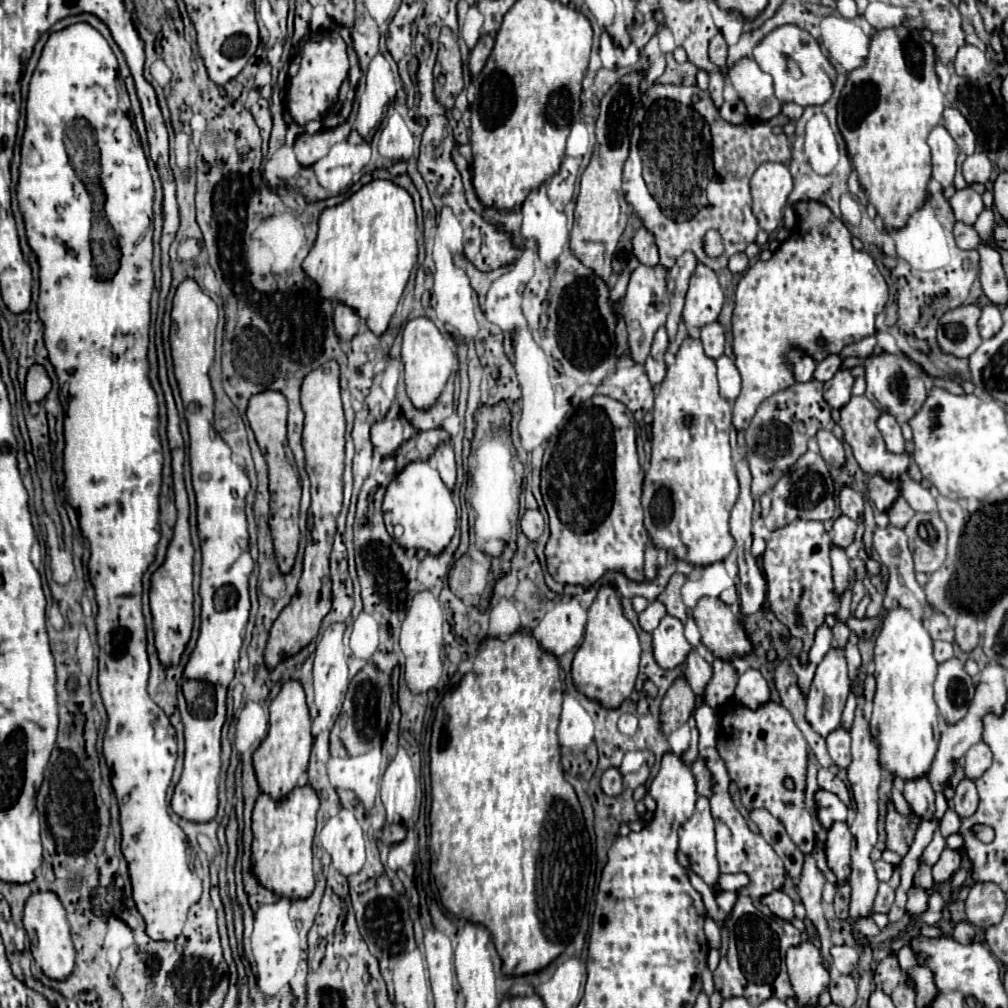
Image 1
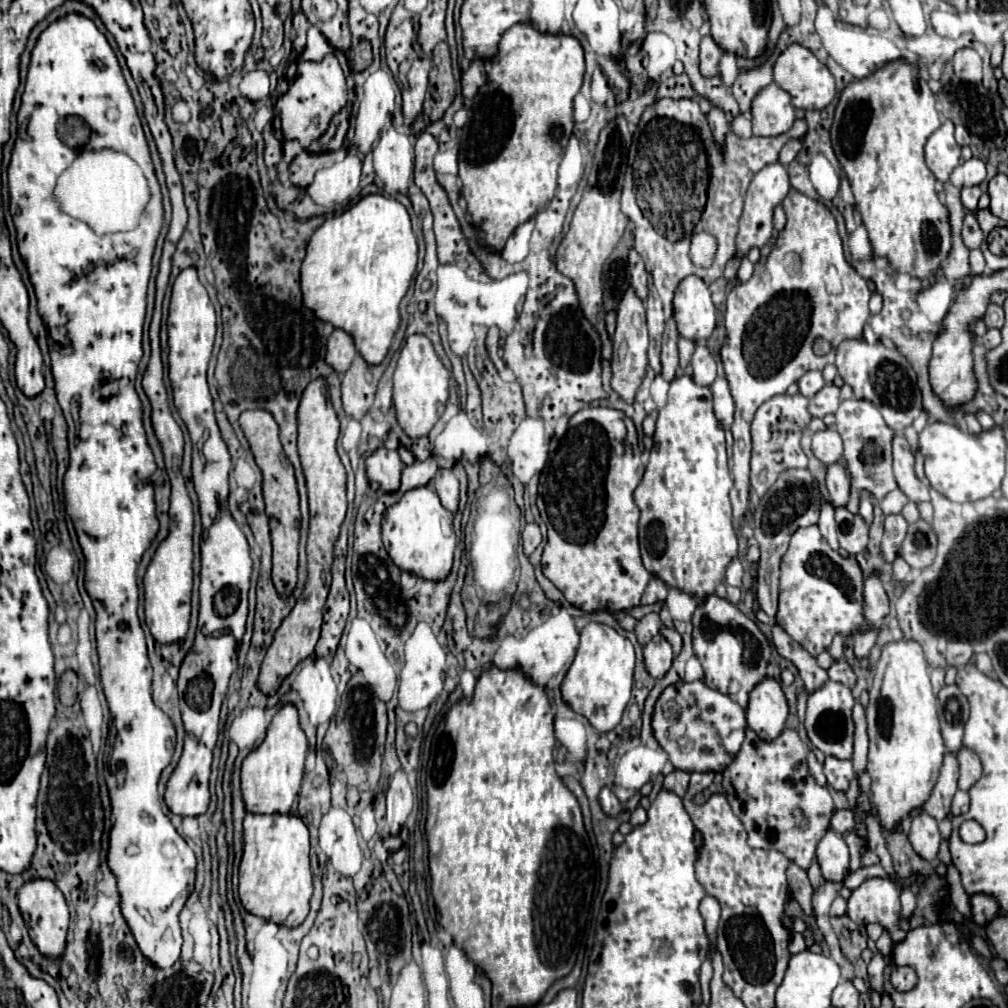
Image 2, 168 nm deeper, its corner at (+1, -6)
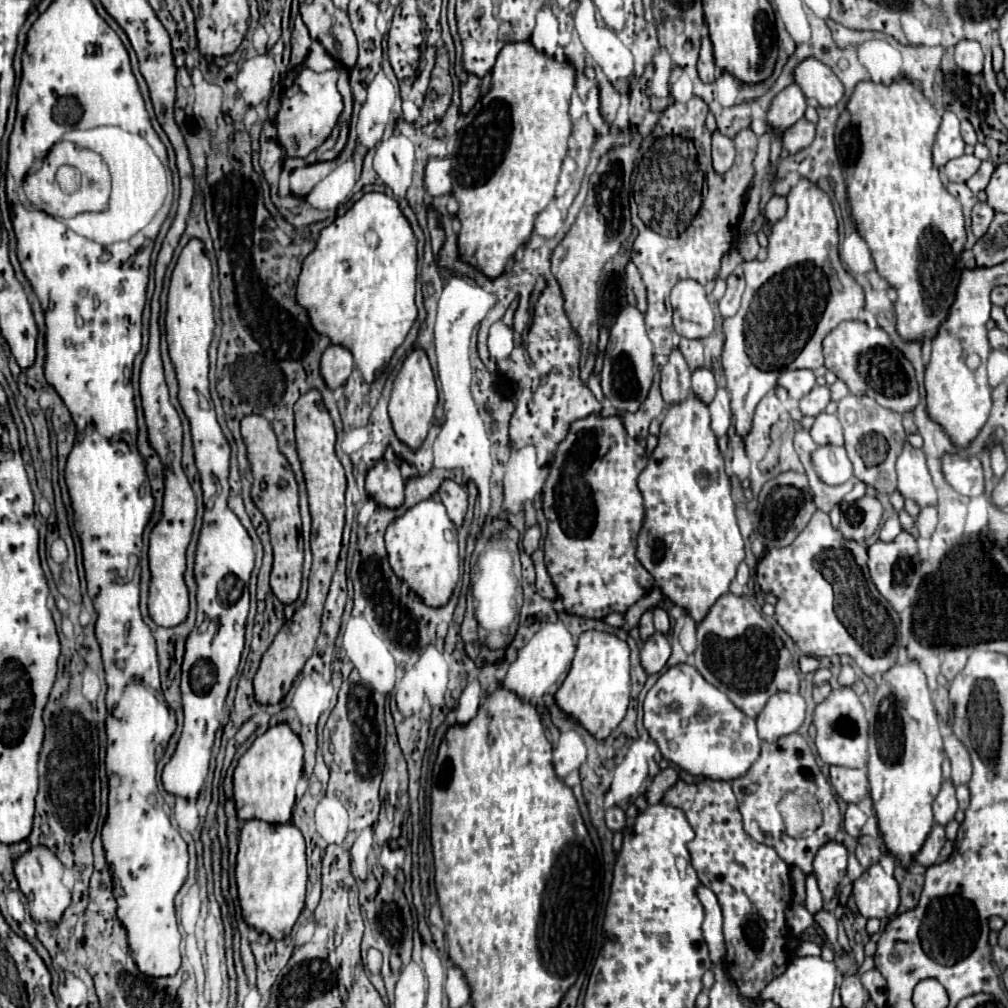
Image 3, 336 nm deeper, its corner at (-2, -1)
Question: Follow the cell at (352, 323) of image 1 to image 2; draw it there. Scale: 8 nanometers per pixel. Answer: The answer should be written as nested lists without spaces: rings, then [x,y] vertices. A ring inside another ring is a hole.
[[[335,328],[327,344],[327,358],[325,358],[327,364],[331,364],[339,372],[345,372],[353,362],[355,354],[357,354],[357,348],[355,348],[353,336],[341,328]]]

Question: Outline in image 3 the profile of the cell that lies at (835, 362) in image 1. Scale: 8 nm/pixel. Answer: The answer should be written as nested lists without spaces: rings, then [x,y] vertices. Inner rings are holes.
[[[810,369],[784,371],[778,377],[778,387],[784,387],[792,399],[802,399],[814,385],[816,385],[816,377],[814,371]]]

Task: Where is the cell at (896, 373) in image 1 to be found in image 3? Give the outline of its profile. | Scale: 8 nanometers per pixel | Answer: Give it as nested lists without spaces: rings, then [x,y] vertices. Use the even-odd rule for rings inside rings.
[[[842,321],[822,341],[822,353],[824,367],[832,371],[840,381],[844,381],[850,393],[868,395],[882,407],[898,413],[906,413],[916,407],[918,385],[914,379],[914,369],[908,359],[898,349],[894,349],[882,329],[870,329],[862,321]]]

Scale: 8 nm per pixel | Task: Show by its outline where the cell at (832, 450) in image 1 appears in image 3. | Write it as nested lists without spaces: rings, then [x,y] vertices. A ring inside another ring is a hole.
[[[820,413],[814,419],[810,435],[816,441],[816,445],[828,445],[828,443],[832,443],[832,445],[844,445],[842,425],[840,425],[840,421],[838,421],[836,415]]]

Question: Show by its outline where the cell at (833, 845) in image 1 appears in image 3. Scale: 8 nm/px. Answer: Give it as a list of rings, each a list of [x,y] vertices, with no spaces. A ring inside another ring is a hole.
[[[830,841],[824,847],[820,847],[814,859],[814,875],[818,879],[818,887],[822,891],[824,901],[830,901],[836,895],[838,885],[846,877],[846,865],[848,851],[844,845]]]

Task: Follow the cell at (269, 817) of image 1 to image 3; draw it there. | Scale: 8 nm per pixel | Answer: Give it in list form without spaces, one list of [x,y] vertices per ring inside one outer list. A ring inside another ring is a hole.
[[[246,821],[240,831],[238,843],[238,857],[236,857],[236,885],[238,885],[238,899],[242,907],[242,919],[248,927],[256,929],[258,933],[266,933],[272,939],[282,939],[290,935],[300,911],[304,909],[306,897],[306,847],[304,837],[294,825],[270,825],[266,821]]]

